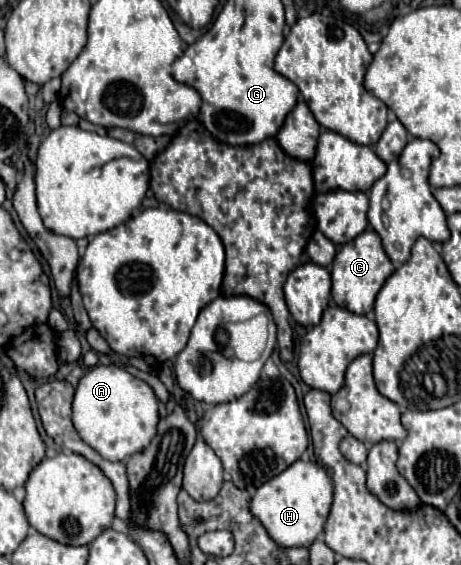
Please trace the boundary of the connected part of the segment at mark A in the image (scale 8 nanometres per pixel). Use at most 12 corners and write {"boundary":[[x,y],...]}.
{"boundary":[[116,365],[78,381],[72,423],[108,461],[142,453],[152,387]]}

